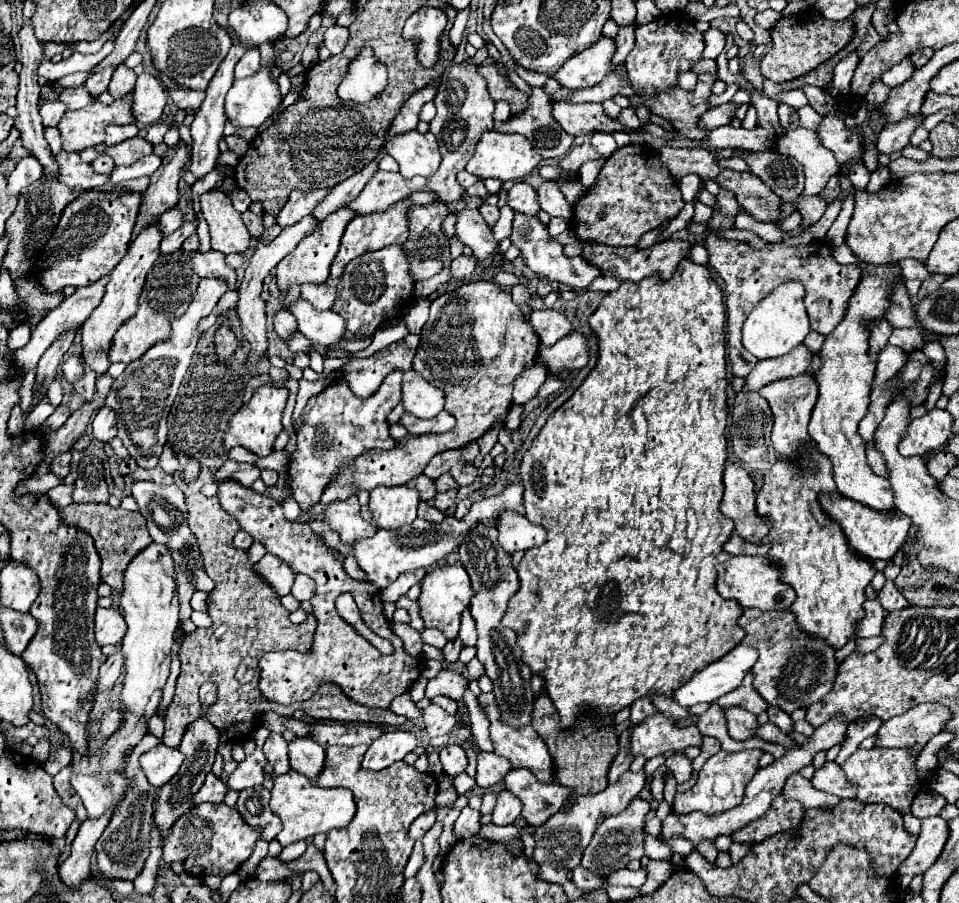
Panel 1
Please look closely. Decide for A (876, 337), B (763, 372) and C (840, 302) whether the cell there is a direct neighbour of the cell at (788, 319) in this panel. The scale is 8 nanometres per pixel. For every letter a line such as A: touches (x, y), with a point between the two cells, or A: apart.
A: apart
B: touches (782, 355)
C: touches (767, 296)

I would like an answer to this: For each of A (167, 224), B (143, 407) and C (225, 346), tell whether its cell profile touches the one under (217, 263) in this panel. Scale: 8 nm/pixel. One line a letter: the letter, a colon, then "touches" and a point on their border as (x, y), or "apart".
A: apart
B: touches (217, 278)
C: apart

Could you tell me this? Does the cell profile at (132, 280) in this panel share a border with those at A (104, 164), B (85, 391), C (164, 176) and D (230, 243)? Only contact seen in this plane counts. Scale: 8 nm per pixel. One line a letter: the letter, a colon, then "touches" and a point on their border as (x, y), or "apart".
A: apart
B: touches (91, 368)
C: touches (143, 231)
D: apart

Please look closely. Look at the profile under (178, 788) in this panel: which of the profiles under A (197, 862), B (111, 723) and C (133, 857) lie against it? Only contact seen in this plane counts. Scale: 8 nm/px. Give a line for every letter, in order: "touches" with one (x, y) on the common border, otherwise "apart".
A: touches (175, 822)
B: apart
C: touches (153, 808)

